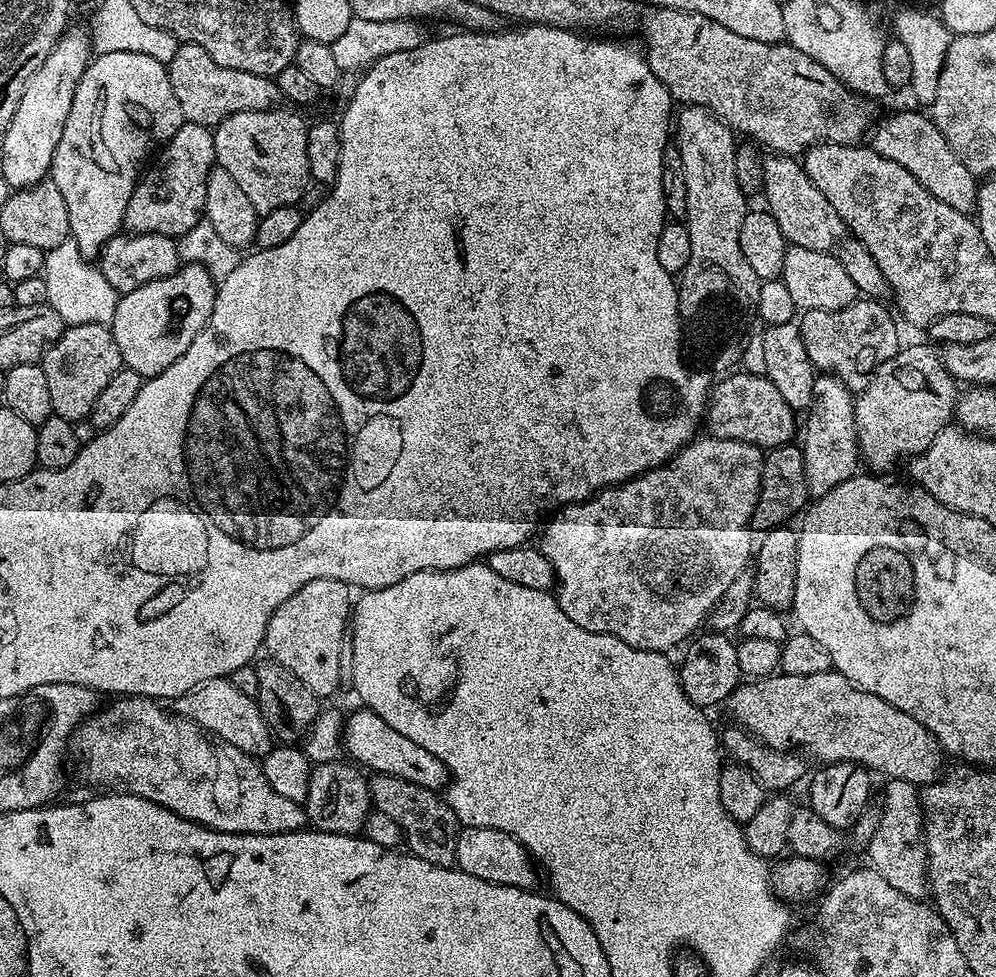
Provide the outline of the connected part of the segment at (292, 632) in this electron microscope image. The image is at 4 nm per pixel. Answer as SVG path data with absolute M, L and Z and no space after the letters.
M330 578L306 582L302 590L290 594L290 598L274 610L266 626L263 647L266 652L268 648L267 655L271 659L283 666L286 672L294 674L294 678L316 696L337 695L341 637L349 631L353 607L354 592L349 585Z

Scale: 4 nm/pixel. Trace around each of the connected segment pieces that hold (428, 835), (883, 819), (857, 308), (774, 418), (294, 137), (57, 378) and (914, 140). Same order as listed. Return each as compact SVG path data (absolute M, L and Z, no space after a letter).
M373 775L368 781L368 789L372 795L375 811L384 812L391 821L398 822L404 835L403 843L411 855L423 860L437 863L443 868L453 867L455 853L440 852L436 844L440 836L446 831L450 840L455 839L462 830L462 825L456 819L454 810L448 805L447 799L440 792L431 792L426 786L414 786L414 782L406 782L406 778L397 776Z
M888 780L884 788L884 804L880 817L880 829L868 844L867 863L882 874L894 890L902 890L910 898L923 901L929 895L928 851L924 849L924 808L920 805L917 785L905 780Z
M858 298L850 306L842 310L807 310L799 317L802 342L806 342L806 354L810 354L810 362L821 373L831 374L846 385L853 394L858 394L872 381L872 376L894 354L900 351L902 341L892 316L883 308L876 298Z
M732 370L717 379L710 389L706 411L702 417L703 427L708 427L707 435L718 440L742 440L755 444L761 450L771 450L783 444L793 443L796 432L797 413L788 405L786 398L775 388L767 376L750 374L743 370Z
M277 106L230 114L230 118L215 125L212 133L216 164L238 182L258 214L299 205L312 180L310 162L306 162L308 124L296 112L299 111Z
M73 324L65 330L53 344L46 349L42 357L42 367L46 374L46 387L50 390L50 406L53 413L73 422L89 419L94 410L94 402L98 402L98 394L102 394L106 382L118 374L122 366L118 354L118 342L114 342L114 334L107 324Z
M916 111L918 112L896 112L893 116L886 117L881 124L879 121L871 133L870 147L878 154L890 158L890 162L906 166L906 170L910 170L910 174L914 174L914 178L918 178L918 182L926 186L930 194L934 194L934 198L946 202L946 206L954 206L954 210L959 212L975 213L977 177L966 170L954 150L950 150L946 138L942 138L938 126L934 126L931 115Z

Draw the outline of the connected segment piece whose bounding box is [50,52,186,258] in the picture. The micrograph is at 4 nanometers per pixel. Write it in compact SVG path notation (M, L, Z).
M115 52L114 54L99 54L95 58L89 59L88 68L78 82L78 90L74 90L74 98L70 102L70 115L66 117L66 126L62 129L62 138L54 150L50 173L50 178L58 186L58 190L62 190L62 199L66 202L66 214L70 214L70 238L78 246L78 250L83 256L87 258L99 257L100 249L103 248L106 241L117 236L124 228L126 202L130 202L130 194L134 194L136 181L142 175L140 163L144 159L147 161L157 149L167 144L169 138L185 123L182 106L178 106L178 98L174 98L174 90L170 86L167 67L162 62L158 62L158 58L150 58L150 54Z

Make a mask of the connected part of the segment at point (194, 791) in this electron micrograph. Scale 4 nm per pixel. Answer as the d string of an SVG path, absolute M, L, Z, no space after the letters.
M125 696L111 702L105 712L93 712L70 741L81 778L96 790L130 792L219 832L269 836L298 832L308 824L304 805L282 798L266 782L263 767L238 746L175 711L167 712L167 707L149 697Z

